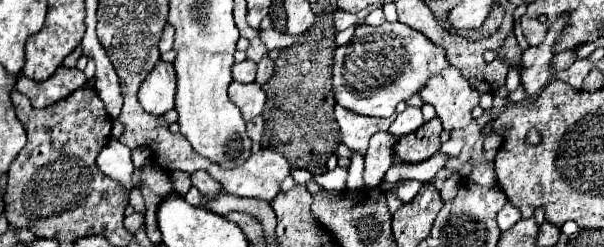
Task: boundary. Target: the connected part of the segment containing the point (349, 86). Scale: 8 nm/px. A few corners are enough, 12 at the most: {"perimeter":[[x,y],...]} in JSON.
{"perimeter":[[400,21],[336,47],[334,99],[390,117],[444,67]]}

